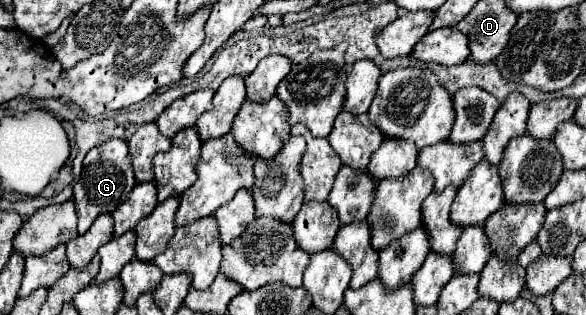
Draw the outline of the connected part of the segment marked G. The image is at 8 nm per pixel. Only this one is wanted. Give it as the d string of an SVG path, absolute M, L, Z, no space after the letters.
M112 138L112 140L106 140L104 144L100 144L100 146L92 148L84 158L82 178L74 184L74 204L76 204L76 212L78 212L78 232L84 234L92 226L96 216L106 214L106 212L114 212L128 198L128 194L132 192L134 186L136 186L136 178L134 178L132 158L130 158L126 140Z

